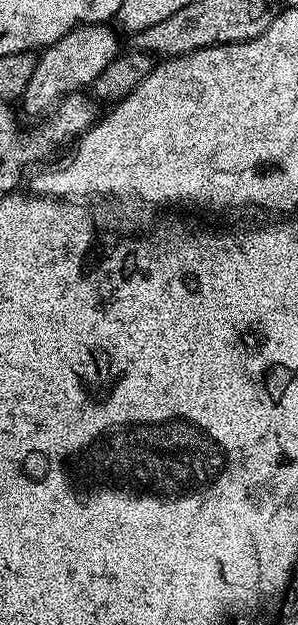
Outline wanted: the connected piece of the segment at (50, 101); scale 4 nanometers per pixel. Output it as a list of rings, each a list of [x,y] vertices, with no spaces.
[[[107,23],[79,25],[38,54],[35,70],[21,98],[21,105],[27,108],[29,116],[50,114],[68,93],[86,90],[86,85],[87,88],[94,86],[97,75],[101,75],[101,71],[105,71],[105,67],[109,67],[109,63],[113,63],[113,59],[121,53],[120,34],[114,28],[111,30],[111,27]]]

